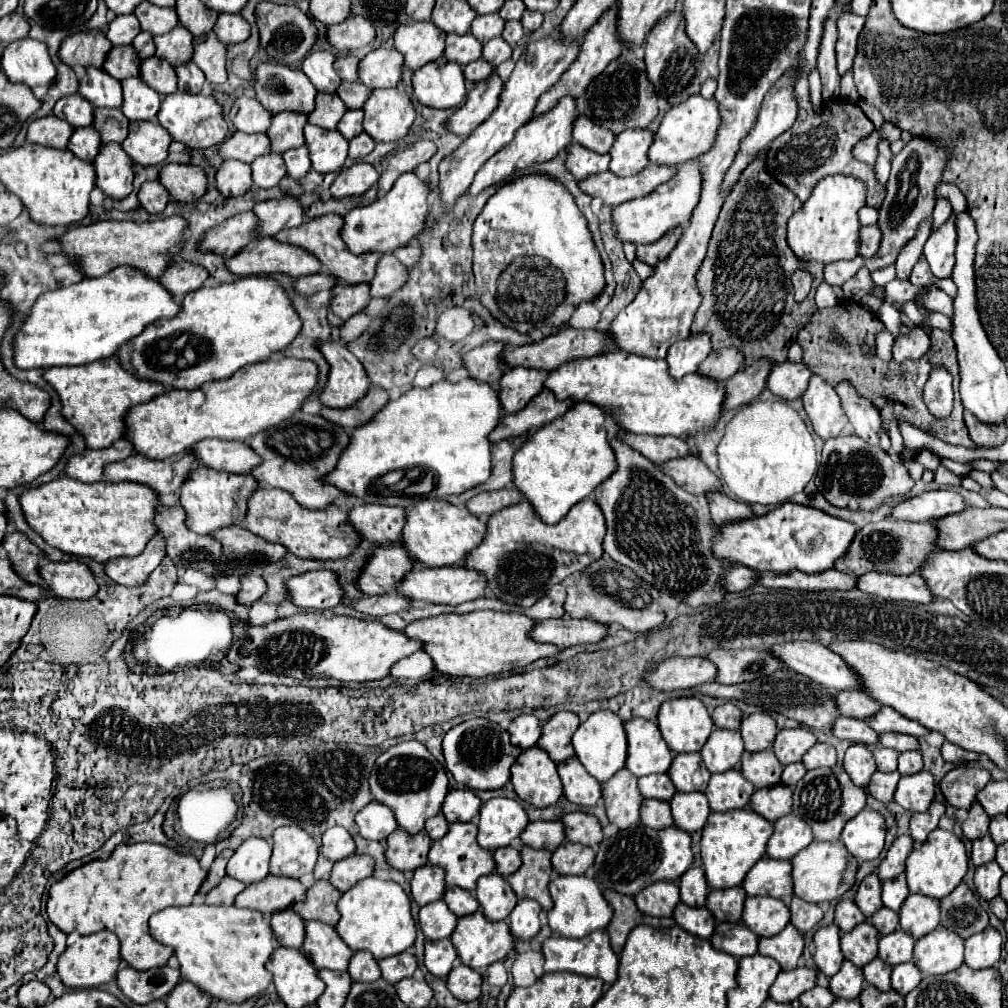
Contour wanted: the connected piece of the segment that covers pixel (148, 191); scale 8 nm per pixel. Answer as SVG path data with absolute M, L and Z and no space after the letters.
M145 182L139 190L139 202L149 214L161 214L169 202L169 194L159 182Z

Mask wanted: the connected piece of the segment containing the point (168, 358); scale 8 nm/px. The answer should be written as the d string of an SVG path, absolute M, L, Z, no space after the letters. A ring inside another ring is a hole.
M249 276L239 278L231 284L203 286L191 292L183 300L181 312L175 318L163 318L159 322L153 322L151 326L147 326L147 330L143 330L143 334L123 344L117 354L121 366L143 380L155 380L165 384L167 388L193 390L209 380L223 380L247 364L269 360L273 354L285 350L299 332L301 318L279 282L267 276Z

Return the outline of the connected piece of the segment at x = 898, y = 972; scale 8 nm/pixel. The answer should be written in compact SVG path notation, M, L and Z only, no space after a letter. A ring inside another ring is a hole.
M913 962L907 964L899 964L893 968L891 972L891 988L899 994L909 994L921 980L921 972Z

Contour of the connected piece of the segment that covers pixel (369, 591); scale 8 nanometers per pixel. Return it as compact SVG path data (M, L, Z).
M403 546L393 548L377 548L375 554L369 558L363 574L357 580L357 586L367 596L381 596L395 592L397 586L403 582L407 572L411 572L415 560Z

